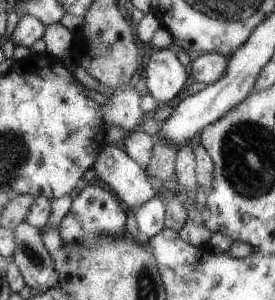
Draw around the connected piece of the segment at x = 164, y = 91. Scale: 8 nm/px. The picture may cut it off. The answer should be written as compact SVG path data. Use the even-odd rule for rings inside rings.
M169 48L158 49L147 59L145 78L140 87L144 92L148 92L159 106L169 104L169 99L174 99L179 91L183 91L181 87L187 79L185 68Z

